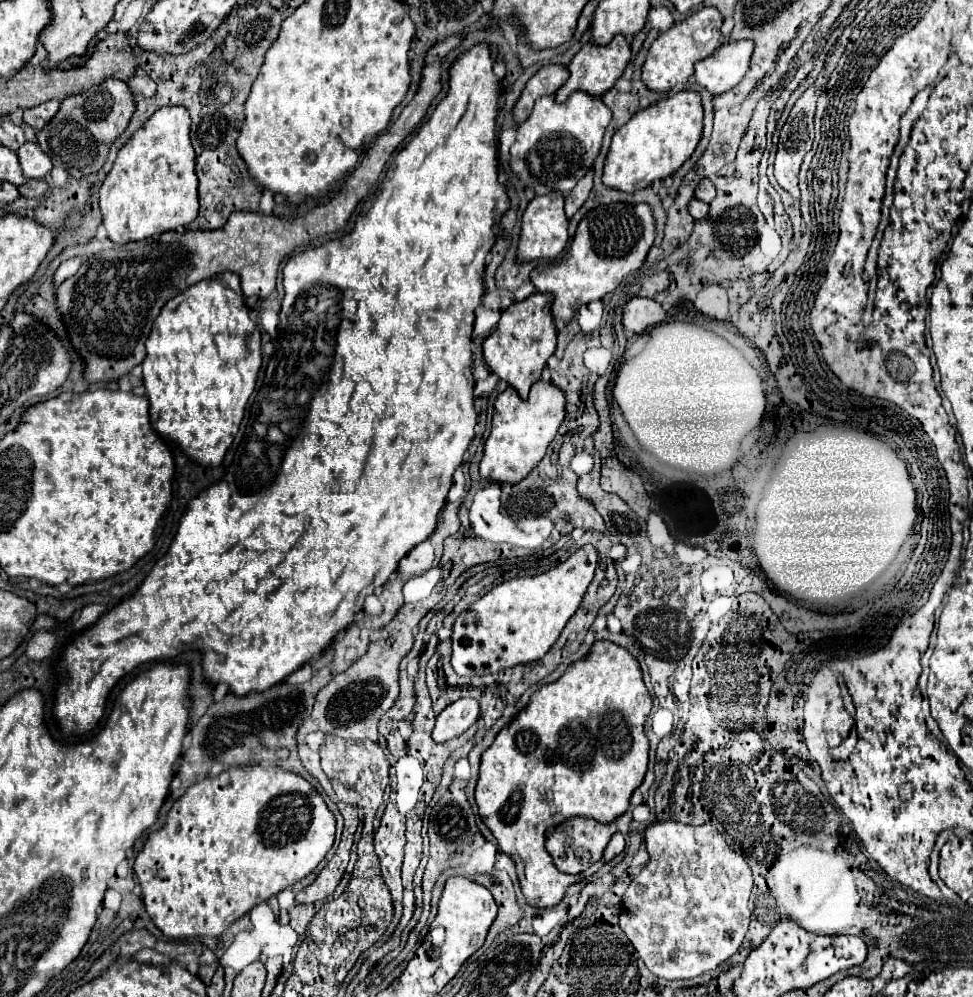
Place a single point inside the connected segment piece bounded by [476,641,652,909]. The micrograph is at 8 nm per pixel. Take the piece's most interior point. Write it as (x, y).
(578, 748)

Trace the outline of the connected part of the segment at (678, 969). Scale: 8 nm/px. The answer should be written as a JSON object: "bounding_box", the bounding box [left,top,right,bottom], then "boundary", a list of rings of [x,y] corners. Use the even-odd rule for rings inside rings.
{"bounding_box":[620,821,752,979],"boundary":[[[656,821],[644,831],[650,861],[632,879],[620,913],[620,929],[626,933],[646,967],[662,979],[692,979],[716,969],[732,957],[744,941],[750,923],[752,871],[742,853],[728,847],[714,825],[684,825],[678,821]]]}

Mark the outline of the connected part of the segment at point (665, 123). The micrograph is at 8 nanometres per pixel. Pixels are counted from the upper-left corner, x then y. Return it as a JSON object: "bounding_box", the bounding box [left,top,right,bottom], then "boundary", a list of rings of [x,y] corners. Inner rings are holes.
{"bounding_box":[604,89,704,191],"boundary":[[[684,89],[672,93],[658,103],[640,109],[626,127],[620,127],[612,137],[612,145],[604,163],[604,183],[620,191],[636,191],[652,185],[658,179],[672,175],[694,153],[704,127],[702,97],[696,91]]]}

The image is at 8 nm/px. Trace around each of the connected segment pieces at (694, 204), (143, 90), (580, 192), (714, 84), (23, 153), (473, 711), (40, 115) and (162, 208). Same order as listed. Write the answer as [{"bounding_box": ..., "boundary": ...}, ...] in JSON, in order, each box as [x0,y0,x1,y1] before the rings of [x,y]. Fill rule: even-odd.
[{"bounding_box":[688,199,708,221],"boundary":[[[692,199],[690,205],[688,205],[688,211],[698,221],[698,219],[704,219],[708,215],[708,205],[702,203],[702,201],[698,201],[698,199]]]},{"bounding_box":[128,73,156,97],"boundary":[[[144,73],[134,75],[128,81],[128,87],[134,93],[134,97],[152,97],[156,93],[156,83],[148,75],[144,75]]]},{"bounding_box":[566,169,594,217],"boundary":[[[590,169],[590,171],[578,181],[578,185],[566,195],[566,215],[568,215],[568,217],[572,217],[572,215],[584,205],[584,201],[588,199],[588,195],[590,195],[590,191],[592,191],[592,177],[594,177],[594,169]]]},{"bounding_box":[696,39,754,95],"boundary":[[[750,39],[722,43],[710,57],[696,63],[696,81],[712,95],[730,91],[746,75],[752,51],[754,43]]]},{"bounding_box":[18,143,52,179],"boundary":[[[24,143],[18,149],[18,159],[20,159],[22,171],[28,179],[44,179],[52,171],[50,157],[44,155],[44,151],[38,147],[38,143]]]},{"bounding_box":[432,699,480,743],"boundary":[[[458,699],[450,703],[438,717],[432,731],[436,743],[444,743],[462,735],[480,717],[480,703],[476,699]]]},{"bounding_box":[24,101,60,131],"boundary":[[[48,101],[38,107],[24,109],[24,123],[40,131],[46,123],[50,123],[50,119],[54,119],[54,115],[58,113],[58,107],[60,107],[60,101]]]},{"bounding_box":[100,107,198,243],"boundary":[[[162,107],[120,147],[100,187],[102,223],[114,243],[142,241],[188,225],[198,217],[196,153],[190,141],[190,125],[186,107]]]}]

